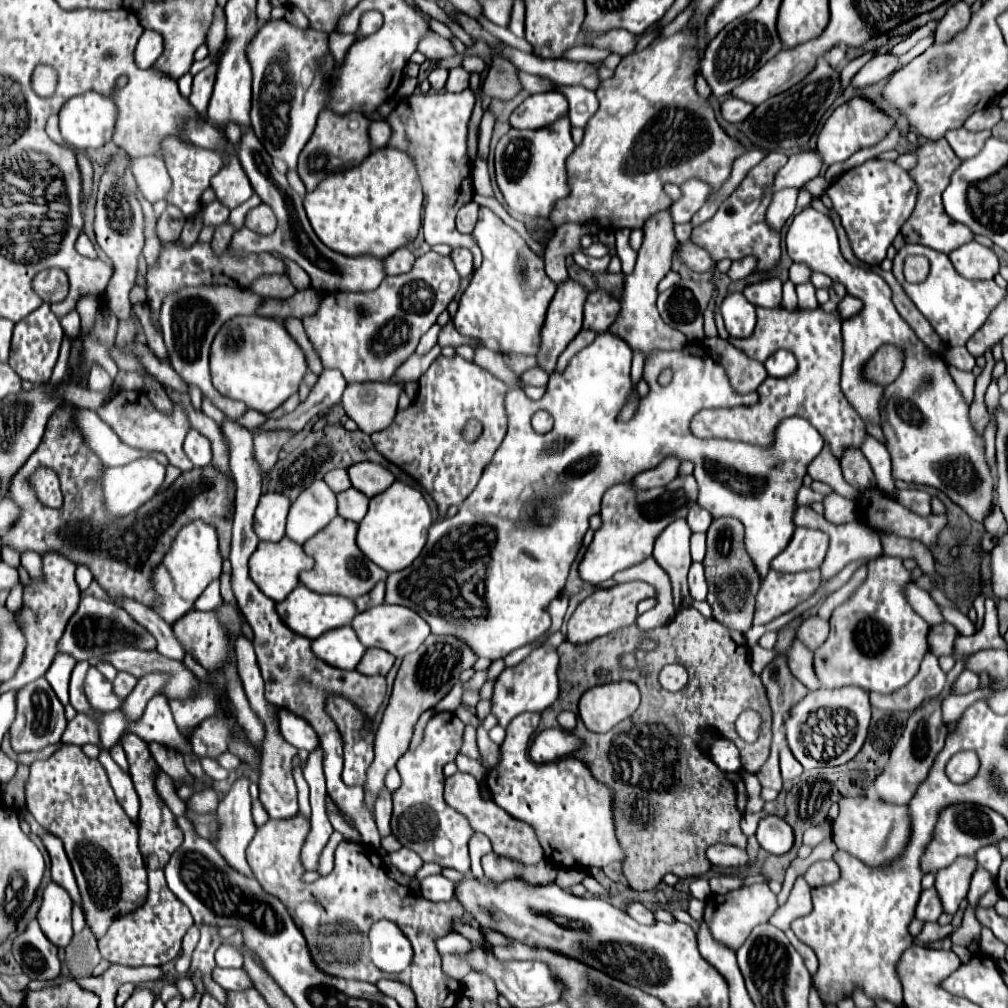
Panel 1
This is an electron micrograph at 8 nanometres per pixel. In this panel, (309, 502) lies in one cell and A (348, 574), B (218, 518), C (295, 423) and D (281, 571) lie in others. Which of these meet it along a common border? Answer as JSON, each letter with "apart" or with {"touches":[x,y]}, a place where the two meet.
{"A":{"touches":[319,530]},"B":"apart","C":"apart","D":{"touches":[293,540]}}

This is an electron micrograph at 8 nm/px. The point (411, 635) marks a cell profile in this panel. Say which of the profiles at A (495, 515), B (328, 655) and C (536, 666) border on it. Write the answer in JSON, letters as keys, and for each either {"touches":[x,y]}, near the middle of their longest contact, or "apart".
{"A":{"touches":[412,610]},"B":{"touches":[357,636]},"C":"apart"}

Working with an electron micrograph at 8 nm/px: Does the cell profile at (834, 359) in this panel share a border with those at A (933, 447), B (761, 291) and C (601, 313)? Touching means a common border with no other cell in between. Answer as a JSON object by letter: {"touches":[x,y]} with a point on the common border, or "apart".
{"A":{"touches":[844,393]},"B":{"touches":[768,307]},"C":"apart"}

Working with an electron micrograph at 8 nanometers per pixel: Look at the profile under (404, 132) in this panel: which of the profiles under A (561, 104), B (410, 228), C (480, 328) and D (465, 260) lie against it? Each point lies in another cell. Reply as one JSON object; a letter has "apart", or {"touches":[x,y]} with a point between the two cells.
{"A":"apart","B":{"touches":[419,177]},"C":{"touches":[476,242]},"D":{"touches":[470,250]}}

